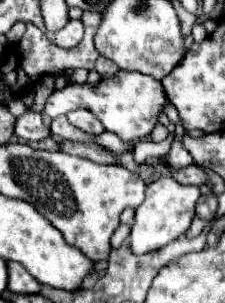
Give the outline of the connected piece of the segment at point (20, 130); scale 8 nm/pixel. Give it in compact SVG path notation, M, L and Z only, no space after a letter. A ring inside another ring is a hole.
M28 109L16 121L16 137L26 139L26 141L44 141L50 137L50 127L44 125L40 113L34 113Z

